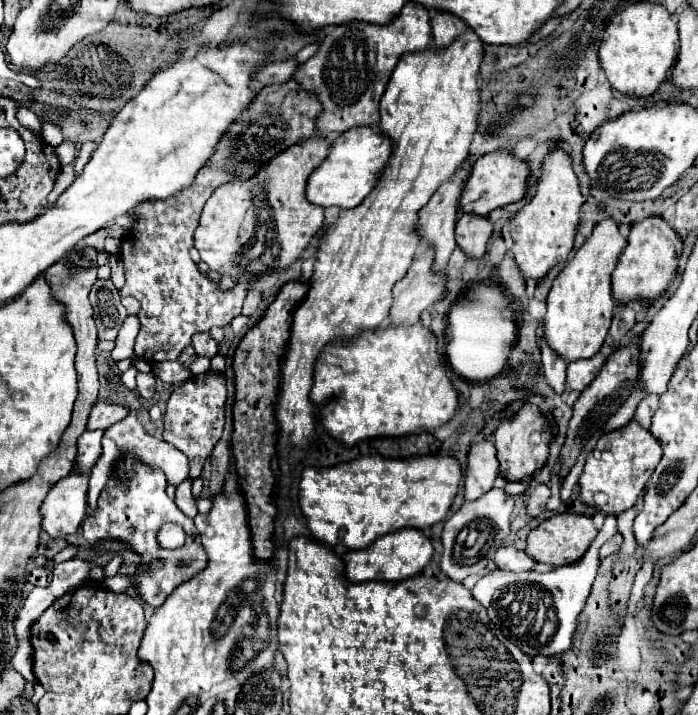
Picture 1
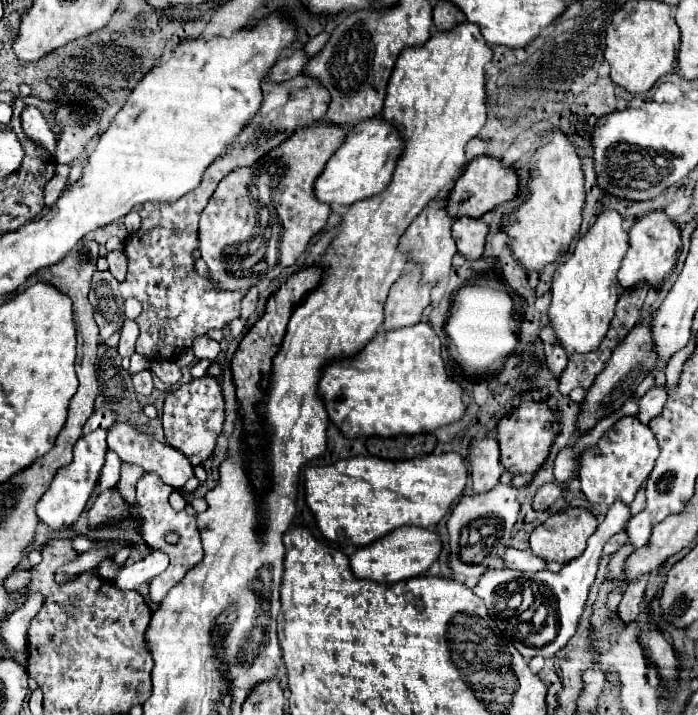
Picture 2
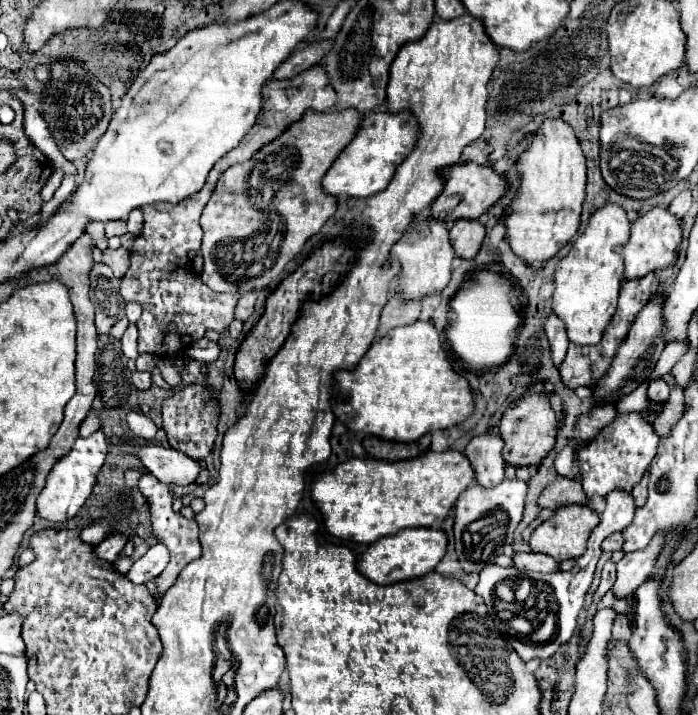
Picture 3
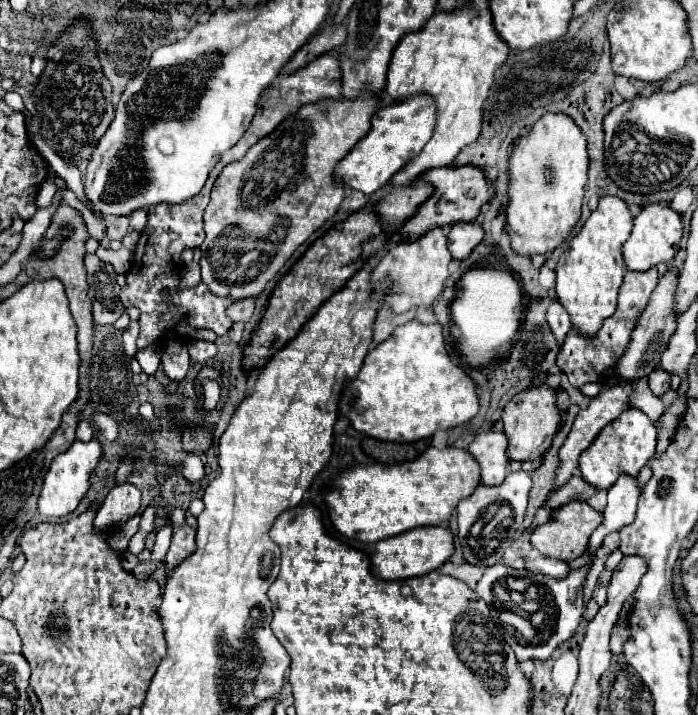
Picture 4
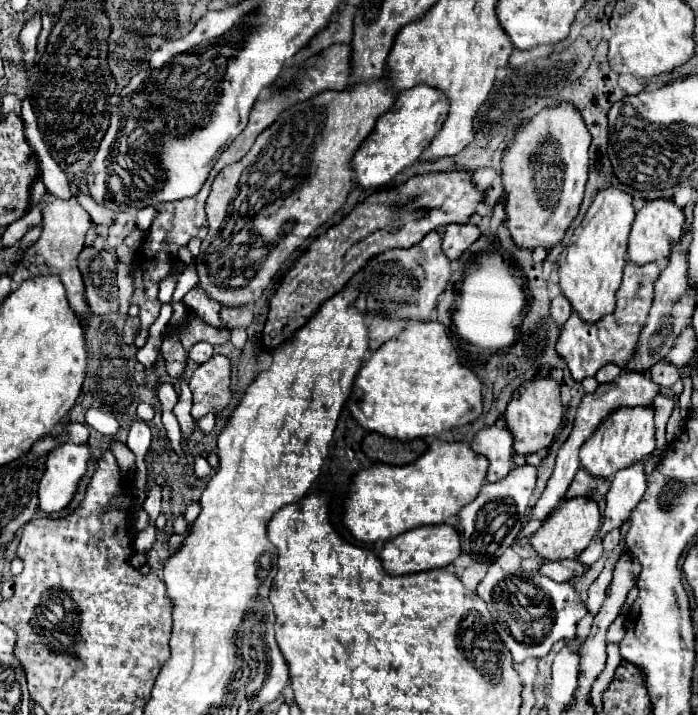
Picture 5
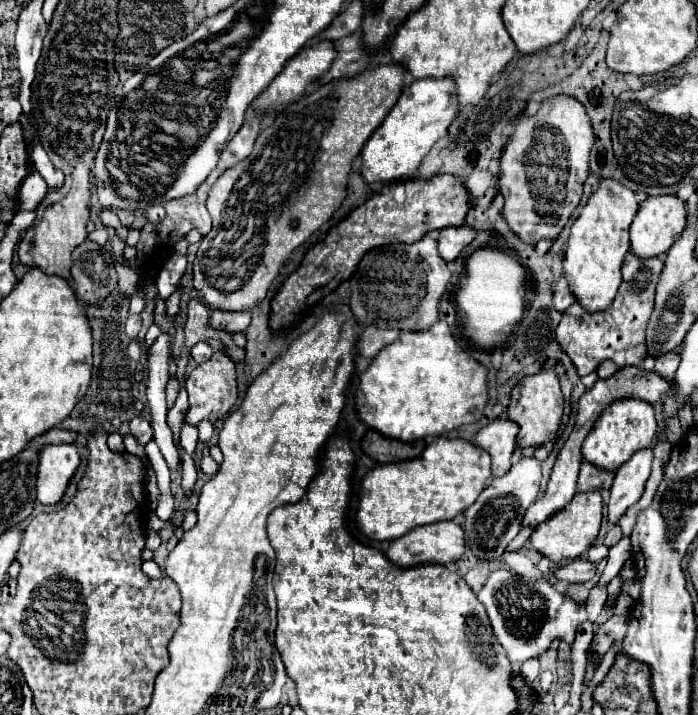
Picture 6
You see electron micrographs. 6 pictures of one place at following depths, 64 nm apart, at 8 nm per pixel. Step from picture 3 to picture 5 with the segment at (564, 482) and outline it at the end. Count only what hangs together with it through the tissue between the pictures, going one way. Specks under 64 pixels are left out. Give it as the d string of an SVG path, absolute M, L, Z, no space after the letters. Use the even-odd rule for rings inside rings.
M582 468L578 470L578 474L574 476L568 492L566 492L566 500L576 498L576 496L596 496L596 494L606 494L610 488L610 482L606 480L592 480L592 476L588 476L588 472L584 472Z

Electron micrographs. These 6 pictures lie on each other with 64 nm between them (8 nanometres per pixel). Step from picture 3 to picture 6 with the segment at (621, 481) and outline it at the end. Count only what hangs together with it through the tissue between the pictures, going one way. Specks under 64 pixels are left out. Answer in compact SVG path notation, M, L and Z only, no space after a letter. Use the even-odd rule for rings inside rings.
M616 400L616 404L610 404L600 414L592 432L586 436L582 444L582 458L592 466L596 466L598 470L616 472L624 462L632 458L632 454L650 448L654 444L654 434L656 434L656 418L652 404L640 400Z

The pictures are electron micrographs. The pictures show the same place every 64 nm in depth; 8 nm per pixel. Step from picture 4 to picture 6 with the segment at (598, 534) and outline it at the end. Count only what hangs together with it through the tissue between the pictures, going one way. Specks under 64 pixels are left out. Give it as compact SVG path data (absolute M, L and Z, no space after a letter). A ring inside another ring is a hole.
M652 448L644 452L636 452L628 464L620 466L614 476L614 484L610 488L610 500L608 500L608 522L618 524L620 516L640 500L644 492L644 484L650 476L652 466Z

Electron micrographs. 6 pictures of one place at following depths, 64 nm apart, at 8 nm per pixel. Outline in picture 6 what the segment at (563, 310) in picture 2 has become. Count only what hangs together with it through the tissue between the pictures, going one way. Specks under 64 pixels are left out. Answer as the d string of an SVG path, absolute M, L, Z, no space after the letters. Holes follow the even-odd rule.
M606 178L600 182L598 190L590 196L580 218L572 224L570 240L566 244L562 260L564 276L576 302L590 314L608 310L618 292L618 286L622 282L620 268L630 248L628 228L636 210L638 210L636 194L620 186L618 182Z

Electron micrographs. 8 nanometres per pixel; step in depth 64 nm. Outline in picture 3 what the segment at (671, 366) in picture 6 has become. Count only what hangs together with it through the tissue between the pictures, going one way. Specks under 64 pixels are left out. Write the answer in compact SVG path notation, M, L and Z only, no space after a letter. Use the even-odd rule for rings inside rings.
M662 378L650 382L650 386L648 386L648 400L650 402L664 404L668 400L668 394L670 394L670 388L668 388L668 384Z

